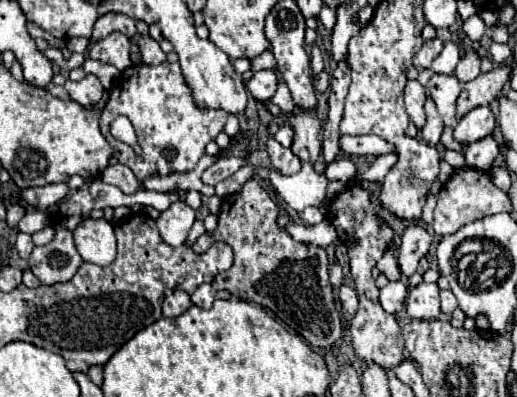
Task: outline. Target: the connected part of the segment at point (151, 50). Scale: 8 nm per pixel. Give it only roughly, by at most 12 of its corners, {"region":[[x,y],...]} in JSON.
{"region":[[135,33],[135,45],[147,65],[159,65],[167,59],[159,43],[149,35]]}

